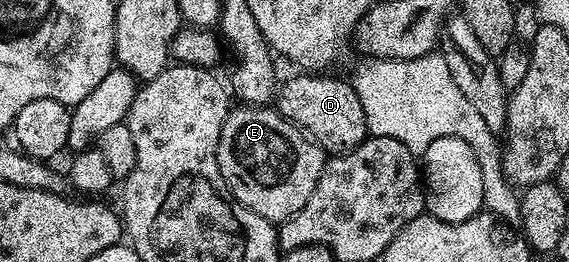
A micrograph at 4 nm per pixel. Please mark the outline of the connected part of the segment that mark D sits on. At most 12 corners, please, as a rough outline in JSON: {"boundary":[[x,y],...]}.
{"boundary":[[297,74],[275,107],[329,154],[367,138],[348,79]]}

